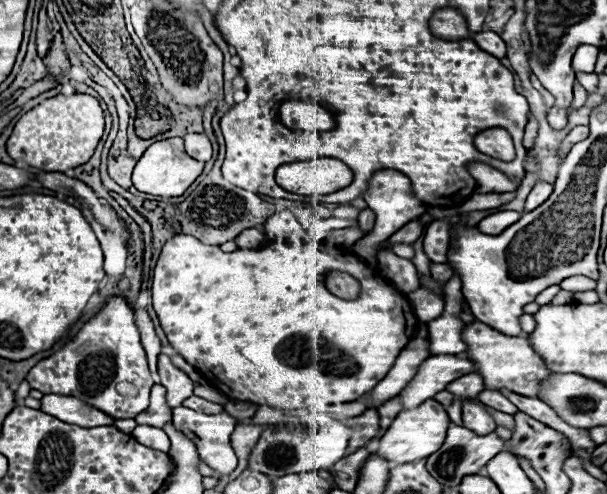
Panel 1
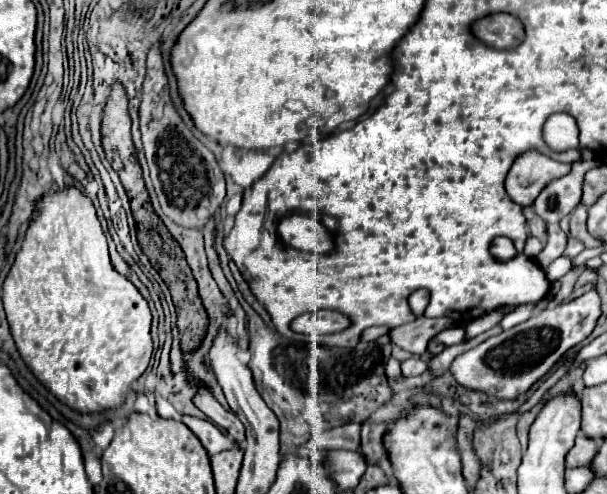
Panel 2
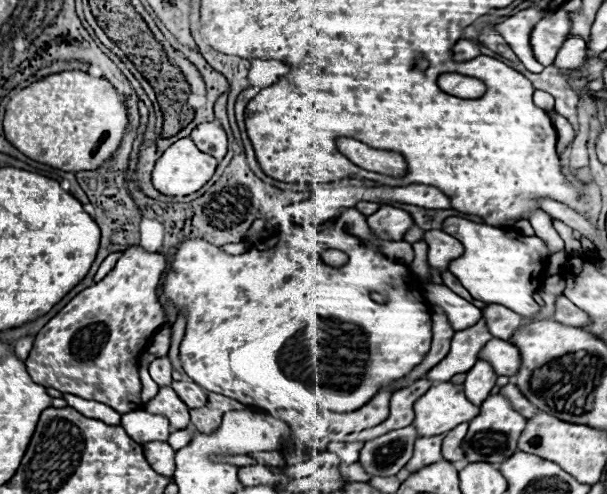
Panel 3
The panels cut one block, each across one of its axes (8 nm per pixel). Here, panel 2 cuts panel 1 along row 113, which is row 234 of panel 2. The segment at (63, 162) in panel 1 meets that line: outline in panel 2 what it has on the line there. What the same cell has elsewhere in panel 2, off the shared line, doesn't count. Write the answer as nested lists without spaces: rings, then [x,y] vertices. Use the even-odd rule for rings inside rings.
[[[70,188],[70,190],[52,190],[52,194],[48,194],[46,198],[40,200],[38,204],[38,218],[30,224],[22,250],[16,256],[14,266],[8,272],[8,278],[4,282],[2,288],[2,302],[4,302],[4,312],[10,324],[10,334],[16,342],[16,348],[24,360],[24,364],[32,370],[32,374],[44,384],[44,388],[48,392],[52,392],[64,406],[72,408],[74,412],[80,414],[100,414],[104,410],[118,410],[124,404],[124,398],[130,390],[132,380],[140,378],[144,374],[144,370],[148,368],[150,356],[152,356],[152,338],[150,338],[150,308],[148,302],[142,298],[142,294],[138,292],[138,288],[122,274],[116,274],[116,270],[112,270],[110,264],[110,256],[108,256],[108,246],[106,246],[106,236],[100,228],[100,222],[96,218],[96,208],[92,206],[90,198],[86,198],[80,190]]]

